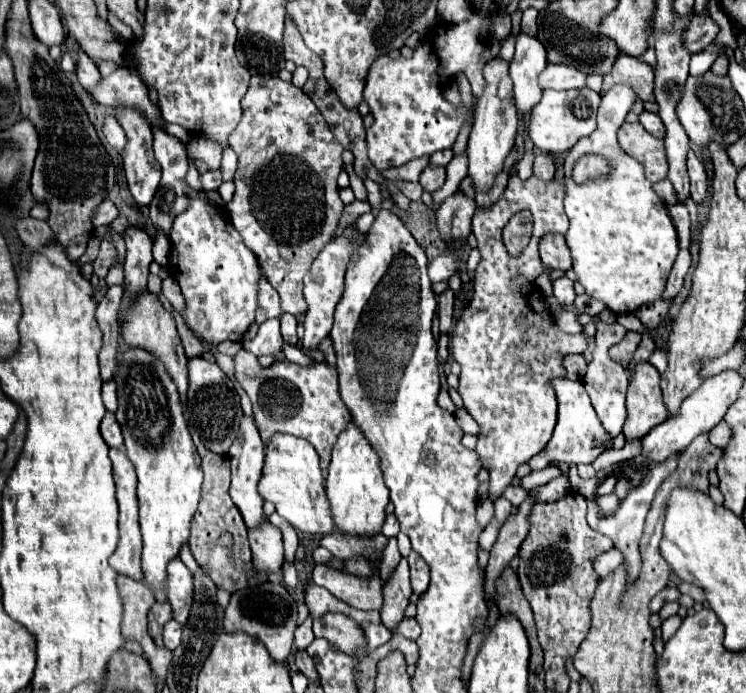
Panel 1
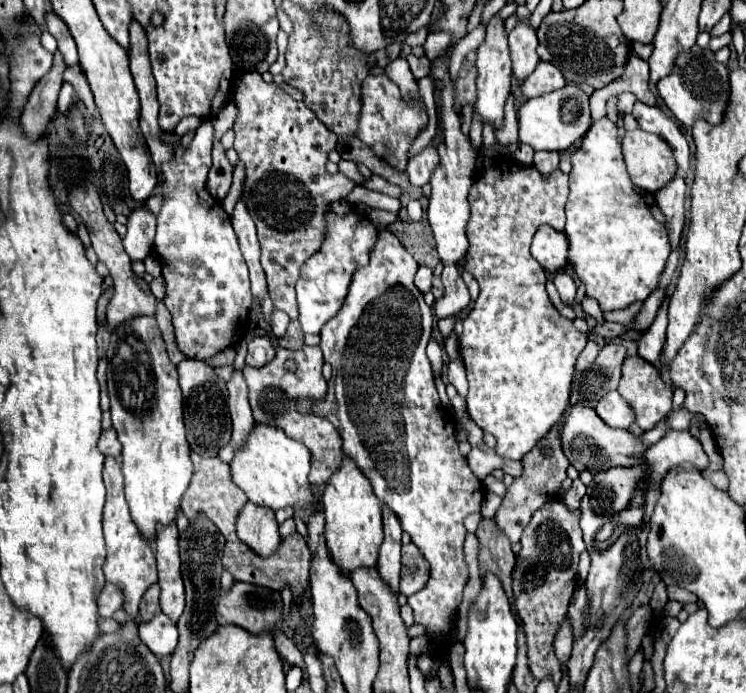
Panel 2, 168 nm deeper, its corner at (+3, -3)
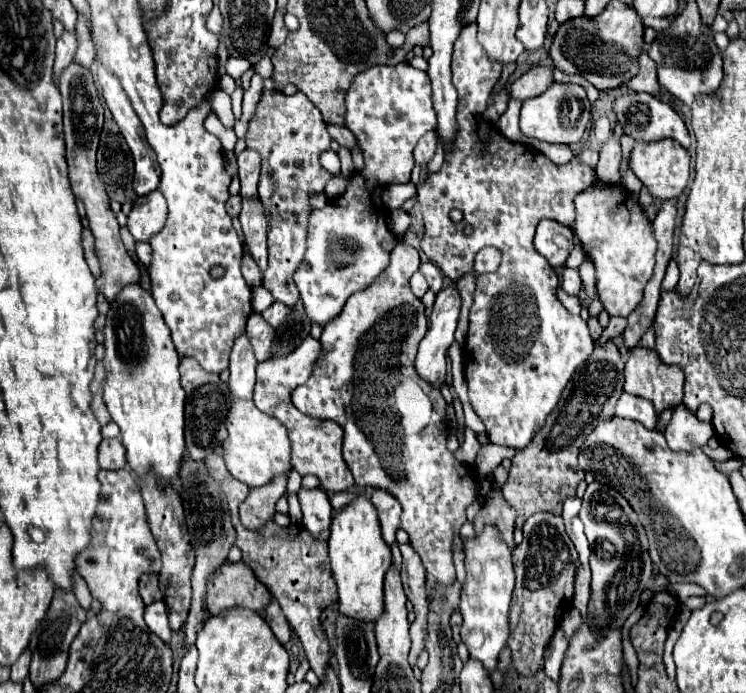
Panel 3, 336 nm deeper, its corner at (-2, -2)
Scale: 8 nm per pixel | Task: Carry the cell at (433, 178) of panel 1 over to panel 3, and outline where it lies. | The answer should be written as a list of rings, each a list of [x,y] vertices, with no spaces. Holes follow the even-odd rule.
[[[436,131],[426,133],[426,135],[418,141],[418,145],[416,145],[416,149],[414,149],[414,159],[416,159],[416,163],[418,163],[420,167],[424,167],[424,165],[434,157],[434,153],[436,153],[436,143],[438,143]]]

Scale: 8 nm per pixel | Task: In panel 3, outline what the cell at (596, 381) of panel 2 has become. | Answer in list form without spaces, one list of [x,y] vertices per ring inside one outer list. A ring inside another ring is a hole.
[[[608,341],[606,345],[596,345],[594,353],[576,369],[546,425],[536,433],[528,447],[516,451],[510,477],[502,487],[502,495],[516,511],[518,529],[522,529],[524,521],[538,511],[548,509],[562,513],[566,497],[574,495],[576,485],[584,479],[584,471],[578,465],[578,451],[582,447],[582,441],[598,425],[598,421],[614,417],[614,405],[622,395],[622,383],[624,361],[618,347],[612,341]]]

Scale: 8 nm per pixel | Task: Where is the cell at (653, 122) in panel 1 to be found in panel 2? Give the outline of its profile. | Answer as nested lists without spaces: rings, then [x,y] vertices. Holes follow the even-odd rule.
[[[637,100],[631,114],[637,120],[637,124],[639,124],[641,130],[661,136],[671,146],[674,158],[677,160],[677,164],[679,164],[681,170],[689,170],[689,144],[687,144],[681,128],[669,116],[665,116],[663,110],[659,110],[657,106],[647,106],[647,104],[643,104],[643,102]]]

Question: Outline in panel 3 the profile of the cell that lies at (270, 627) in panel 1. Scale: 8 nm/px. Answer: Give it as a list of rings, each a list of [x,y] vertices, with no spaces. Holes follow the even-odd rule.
[[[226,563],[208,581],[206,605],[210,615],[218,615],[224,609],[246,607],[256,613],[262,613],[274,597],[268,589],[254,577],[248,565]]]

